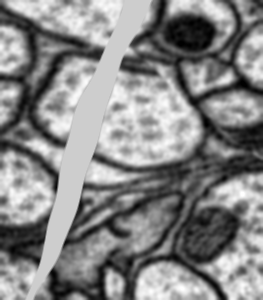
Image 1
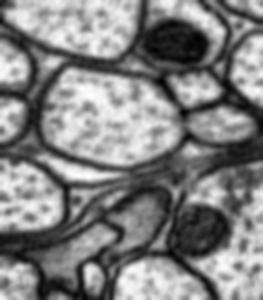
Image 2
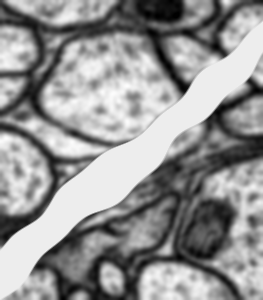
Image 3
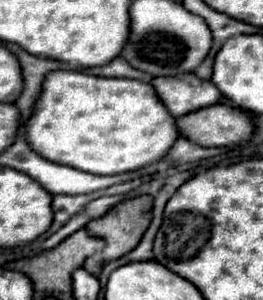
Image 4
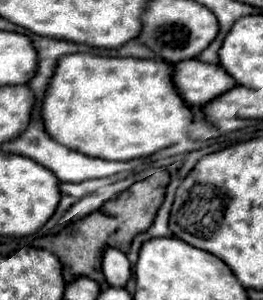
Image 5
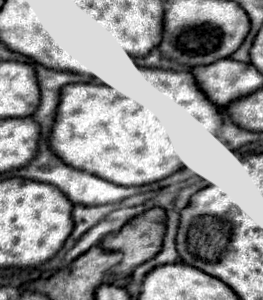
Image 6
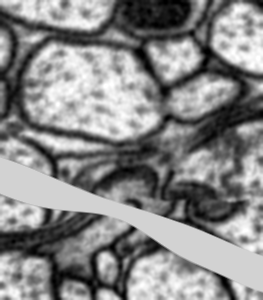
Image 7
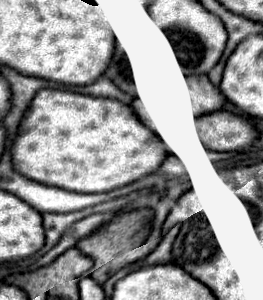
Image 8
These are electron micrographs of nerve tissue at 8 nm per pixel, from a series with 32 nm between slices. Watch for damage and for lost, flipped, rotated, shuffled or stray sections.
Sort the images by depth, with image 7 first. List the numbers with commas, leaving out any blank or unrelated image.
7, 2, 8, 4, 1, 6, 3, 5

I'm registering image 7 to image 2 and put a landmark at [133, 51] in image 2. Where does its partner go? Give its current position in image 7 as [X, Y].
[116, 21]

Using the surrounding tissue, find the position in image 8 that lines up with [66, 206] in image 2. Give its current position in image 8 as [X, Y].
[44, 231]

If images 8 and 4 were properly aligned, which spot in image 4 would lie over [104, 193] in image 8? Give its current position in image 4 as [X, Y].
[113, 175]

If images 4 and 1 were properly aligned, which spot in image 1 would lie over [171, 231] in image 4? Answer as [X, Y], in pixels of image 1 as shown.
[197, 228]

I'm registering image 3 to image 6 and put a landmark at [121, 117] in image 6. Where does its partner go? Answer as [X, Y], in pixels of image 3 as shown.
[106, 75]

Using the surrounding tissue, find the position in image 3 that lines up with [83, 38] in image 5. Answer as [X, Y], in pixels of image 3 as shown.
[80, 20]

